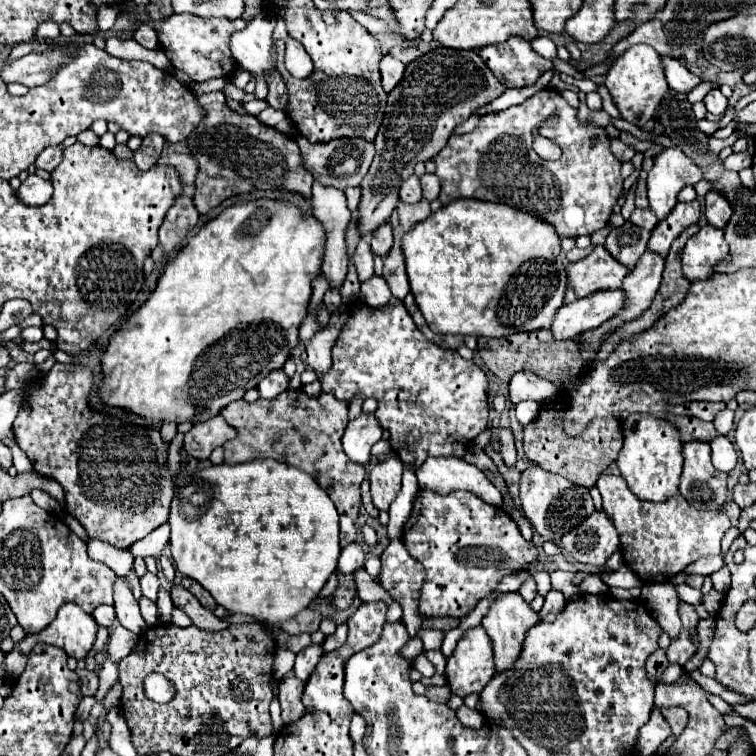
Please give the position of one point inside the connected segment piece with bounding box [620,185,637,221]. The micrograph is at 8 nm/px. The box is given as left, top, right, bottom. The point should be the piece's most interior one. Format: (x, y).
(628, 207)

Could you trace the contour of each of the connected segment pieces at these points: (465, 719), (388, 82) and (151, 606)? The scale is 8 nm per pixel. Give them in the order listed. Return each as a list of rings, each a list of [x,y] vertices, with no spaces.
[[[465,705],[457,709],[457,719],[459,719],[465,727],[469,727],[469,729],[481,729],[483,723],[485,723],[485,717],[483,717],[479,711],[469,709],[469,707],[465,707]]]
[[[391,55],[383,57],[383,61],[381,61],[381,79],[383,79],[383,89],[387,93],[391,93],[397,87],[397,83],[403,79],[403,73],[405,73],[405,65],[399,59],[395,59]]]
[[[141,597],[141,599],[139,599],[139,605],[141,605],[141,615],[143,615],[145,623],[147,623],[149,627],[153,627],[153,625],[159,625],[155,601],[151,601],[151,599],[147,599],[147,597]]]

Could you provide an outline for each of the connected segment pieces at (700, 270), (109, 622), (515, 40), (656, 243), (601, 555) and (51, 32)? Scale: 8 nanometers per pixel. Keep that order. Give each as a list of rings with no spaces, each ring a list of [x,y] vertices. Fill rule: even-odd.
[[[703,225],[683,249],[683,275],[689,283],[707,281],[713,275],[713,267],[729,253],[729,245],[723,239],[723,231],[713,225]]]
[[[99,605],[93,611],[93,619],[99,625],[103,625],[103,627],[113,627],[113,623],[115,623],[115,609],[111,605]]]
[[[509,37],[503,43],[487,45],[479,49],[479,55],[503,85],[515,89],[535,85],[545,71],[553,69],[551,61],[535,53],[523,37]]]
[[[697,199],[689,201],[689,203],[677,203],[675,209],[661,223],[657,223],[657,227],[653,229],[647,249],[655,251],[655,253],[661,253],[661,255],[667,255],[671,243],[689,225],[695,225],[699,221],[699,213],[701,213],[701,207],[699,207]]]
[[[595,511],[587,521],[569,531],[561,545],[579,563],[603,567],[605,561],[619,551],[619,535],[603,511]]]
[[[43,23],[37,29],[37,37],[43,37],[43,39],[57,39],[59,35],[61,35],[61,31],[59,31],[57,23]]]

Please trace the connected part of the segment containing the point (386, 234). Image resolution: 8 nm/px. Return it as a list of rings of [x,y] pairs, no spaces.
[[[383,225],[377,231],[373,231],[373,237],[371,237],[371,251],[373,251],[373,255],[387,257],[387,253],[391,251],[391,247],[393,247],[391,225]]]

